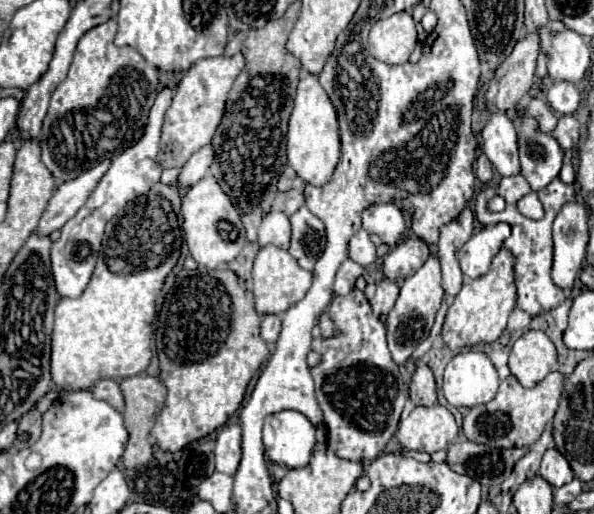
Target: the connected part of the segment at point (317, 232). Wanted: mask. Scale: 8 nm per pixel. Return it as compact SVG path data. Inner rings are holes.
M307 206L299 208L289 220L293 226L289 254L299 262L301 268L313 270L317 258L325 250L325 226L315 214L311 214Z

